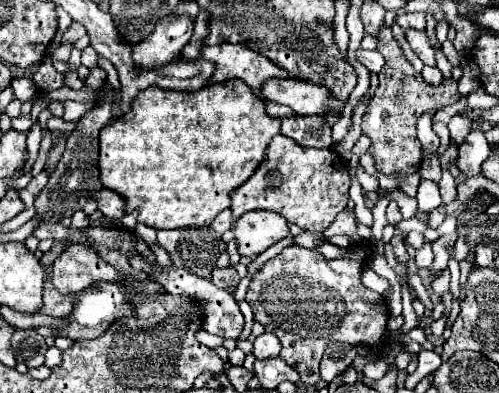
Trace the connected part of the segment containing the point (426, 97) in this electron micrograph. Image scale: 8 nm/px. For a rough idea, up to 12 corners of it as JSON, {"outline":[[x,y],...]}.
{"outline":[[384,26],[386,64],[362,118],[378,172],[406,180],[422,162],[416,124],[460,100],[428,84]]}

